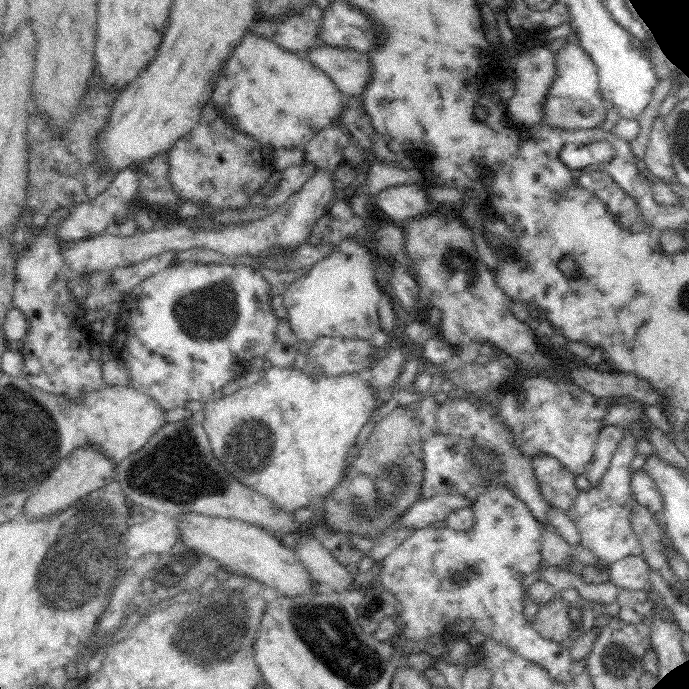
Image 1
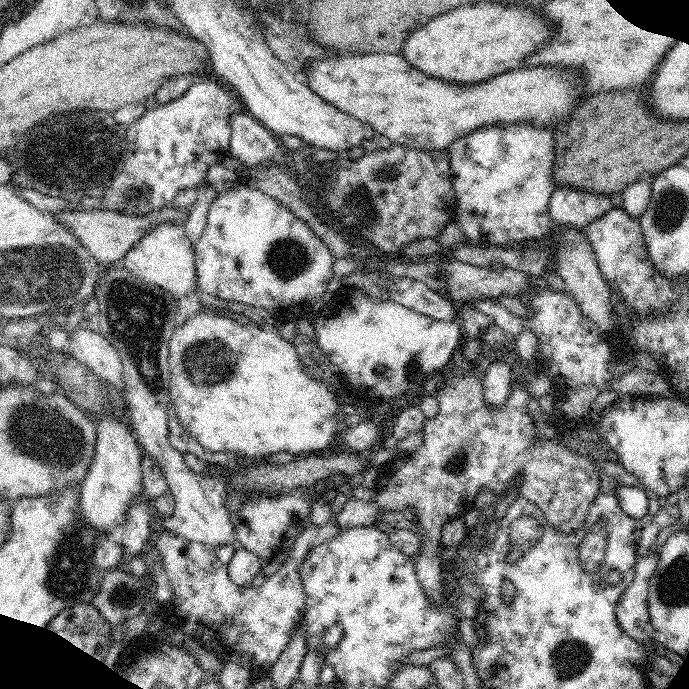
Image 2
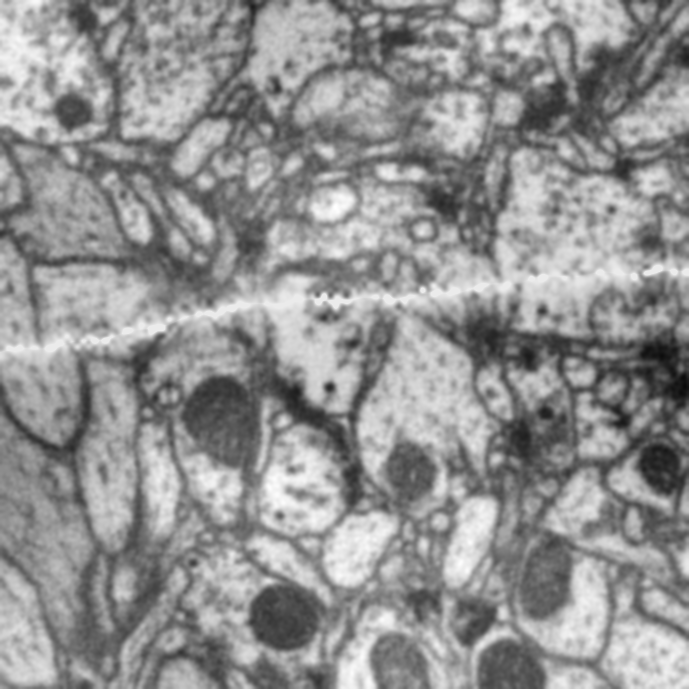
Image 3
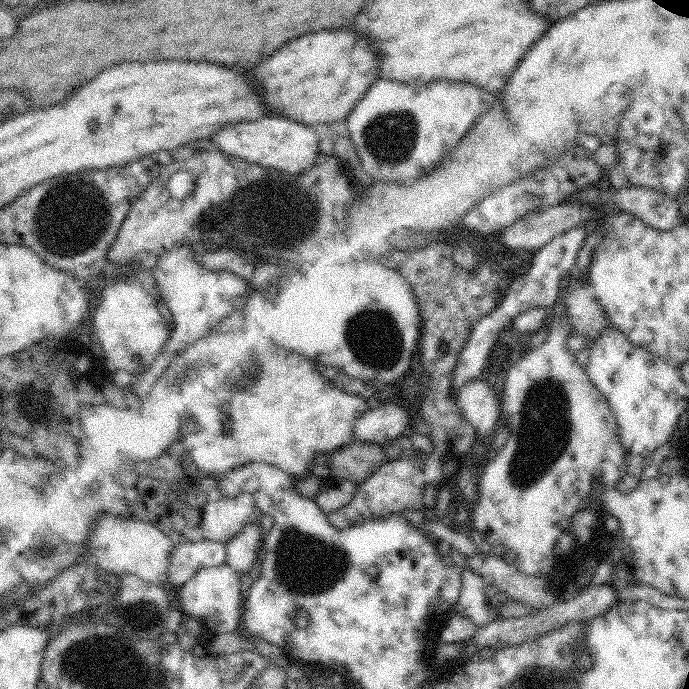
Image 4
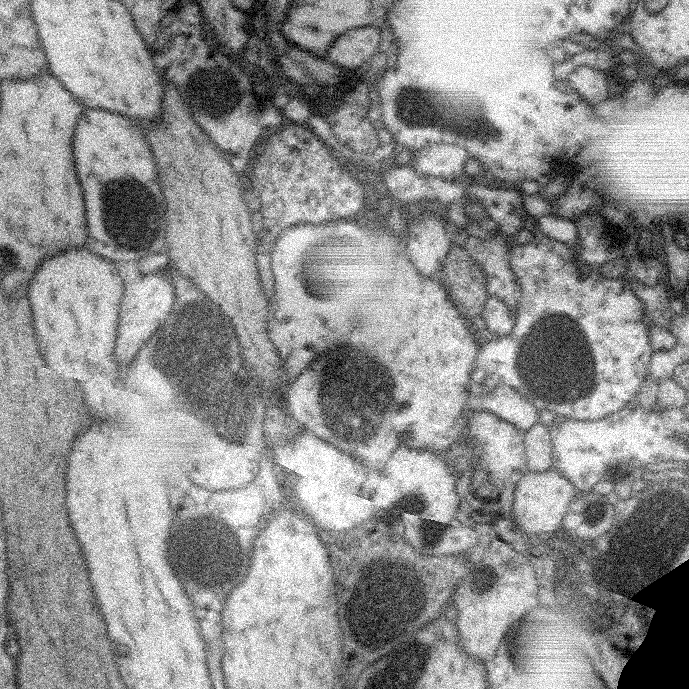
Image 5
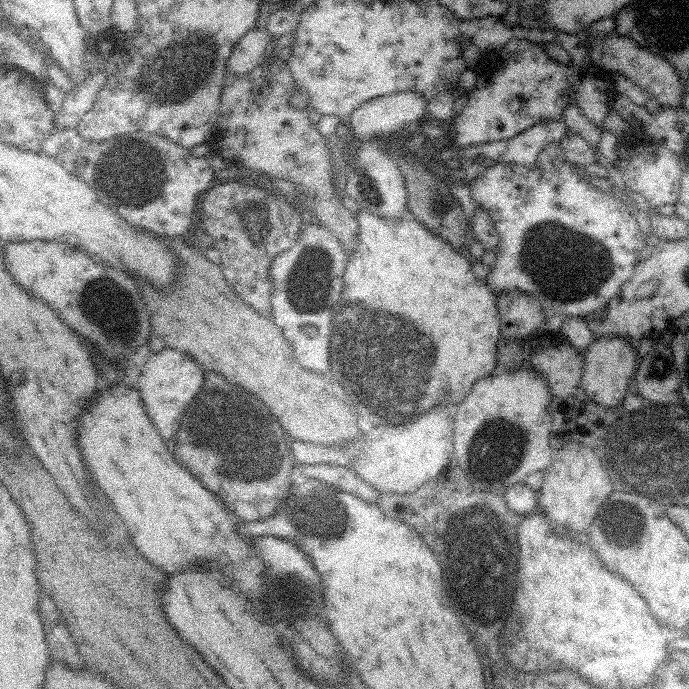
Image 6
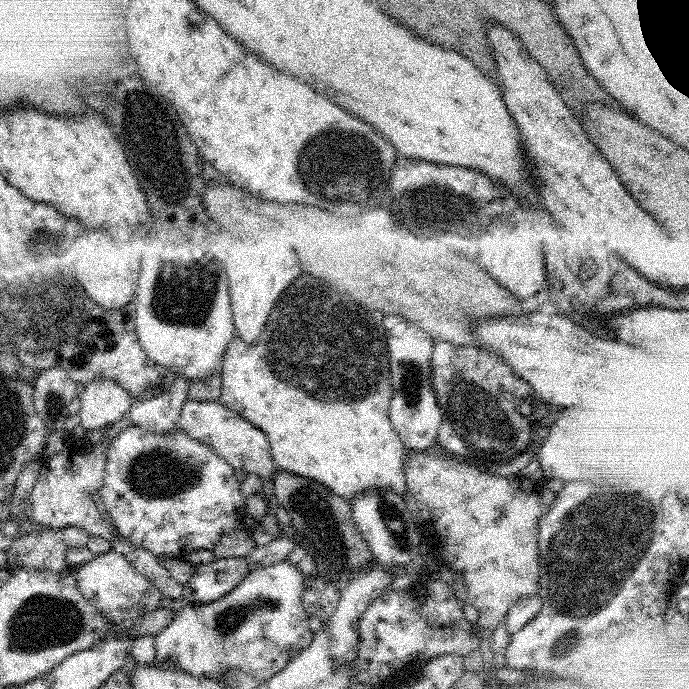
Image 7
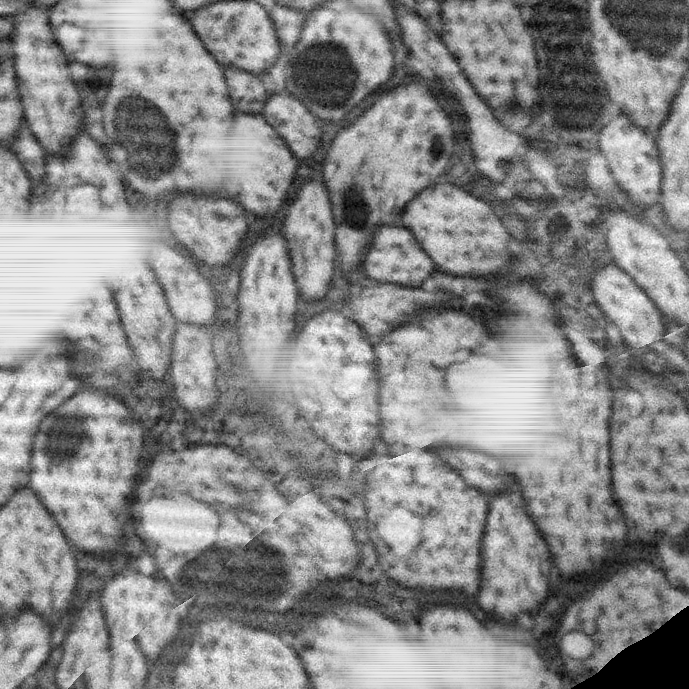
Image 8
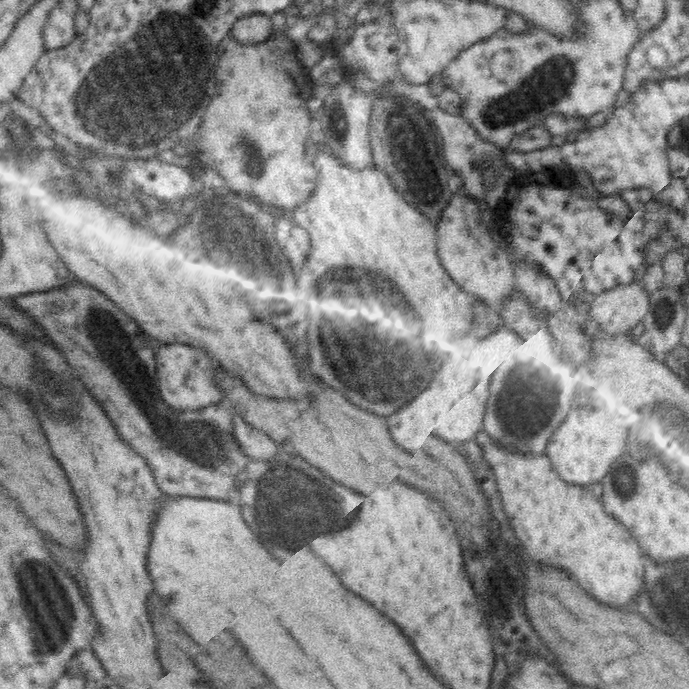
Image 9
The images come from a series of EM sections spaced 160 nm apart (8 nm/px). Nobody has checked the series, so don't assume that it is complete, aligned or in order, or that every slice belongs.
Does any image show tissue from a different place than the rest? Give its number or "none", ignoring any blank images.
8

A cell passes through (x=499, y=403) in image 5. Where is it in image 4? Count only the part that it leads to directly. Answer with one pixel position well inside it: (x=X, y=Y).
(x=240, y=551)

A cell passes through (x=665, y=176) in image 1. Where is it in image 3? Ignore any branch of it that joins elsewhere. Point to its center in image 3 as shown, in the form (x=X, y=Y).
(x=476, y=7)

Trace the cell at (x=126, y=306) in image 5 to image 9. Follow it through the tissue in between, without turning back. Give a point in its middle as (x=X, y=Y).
(x=185, y=377)

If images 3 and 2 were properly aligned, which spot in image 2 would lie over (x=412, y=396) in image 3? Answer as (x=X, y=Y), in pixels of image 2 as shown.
(x=294, y=397)

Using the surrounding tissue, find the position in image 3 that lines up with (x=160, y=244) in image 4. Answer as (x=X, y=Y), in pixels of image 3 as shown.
(x=282, y=524)

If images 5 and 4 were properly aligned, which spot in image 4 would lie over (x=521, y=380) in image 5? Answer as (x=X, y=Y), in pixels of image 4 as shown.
(x=284, y=532)

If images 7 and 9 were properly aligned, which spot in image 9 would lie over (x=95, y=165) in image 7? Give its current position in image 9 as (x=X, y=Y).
(x=561, y=563)

